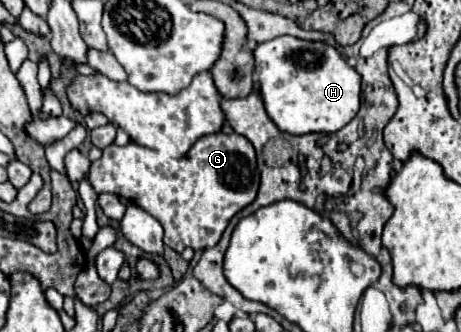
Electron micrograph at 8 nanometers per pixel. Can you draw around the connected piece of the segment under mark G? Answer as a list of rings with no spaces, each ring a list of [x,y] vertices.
[[[218,132],[218,134],[202,136],[190,148],[190,152],[178,160],[162,158],[162,154],[158,154],[156,150],[140,146],[136,142],[130,142],[124,148],[110,144],[108,148],[104,148],[102,158],[92,162],[88,180],[98,194],[110,192],[110,194],[122,196],[134,202],[136,206],[140,206],[142,210],[146,210],[148,214],[152,214],[164,228],[164,244],[176,252],[182,252],[184,248],[206,250],[220,242],[232,216],[238,214],[244,206],[248,206],[256,198],[258,184],[260,184],[260,172],[256,168],[254,148],[244,136]]]

